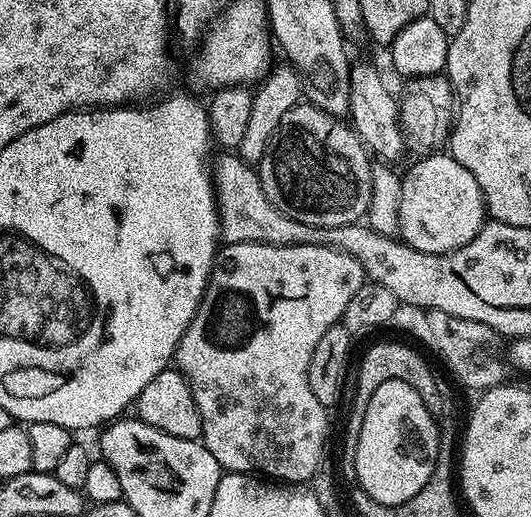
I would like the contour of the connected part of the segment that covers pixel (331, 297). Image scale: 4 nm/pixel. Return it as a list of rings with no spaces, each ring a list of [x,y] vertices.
[[[226,244],[219,247],[210,272],[210,281],[202,295],[200,306],[188,326],[184,330],[184,338],[180,338],[178,349],[174,351],[173,363],[183,378],[190,383],[192,398],[196,402],[196,410],[200,410],[202,419],[201,443],[216,458],[216,462],[227,473],[245,472],[261,474],[275,481],[302,484],[310,482],[318,470],[323,467],[322,451],[326,448],[326,416],[328,410],[312,394],[312,386],[308,386],[308,366],[312,362],[312,350],[316,350],[316,342],[324,338],[328,329],[335,327],[341,321],[348,302],[352,302],[352,294],[360,290],[367,279],[365,270],[356,258],[338,248],[330,248],[327,244],[297,244],[296,246],[272,246],[271,244]]]

